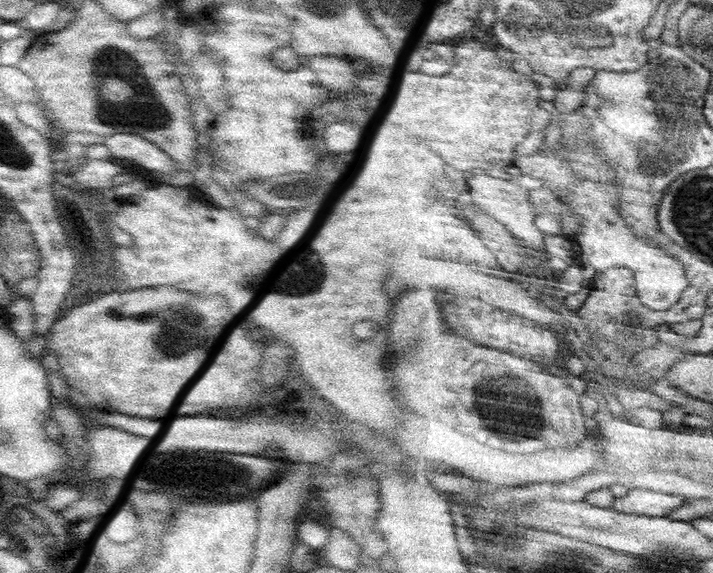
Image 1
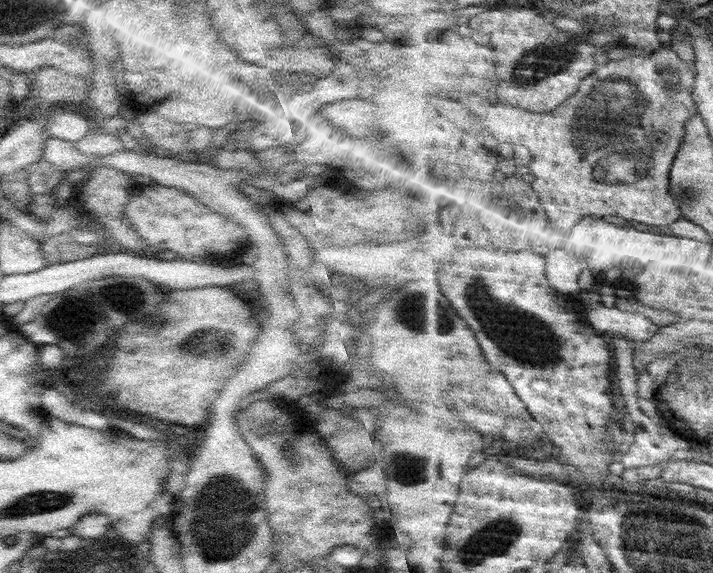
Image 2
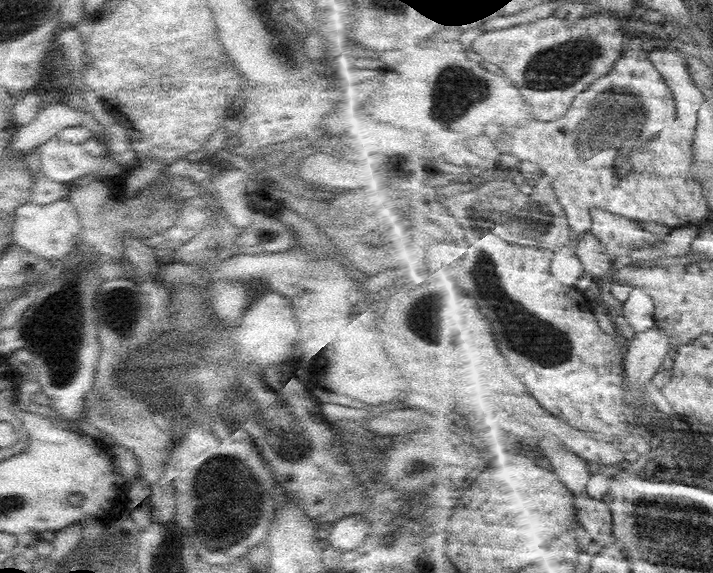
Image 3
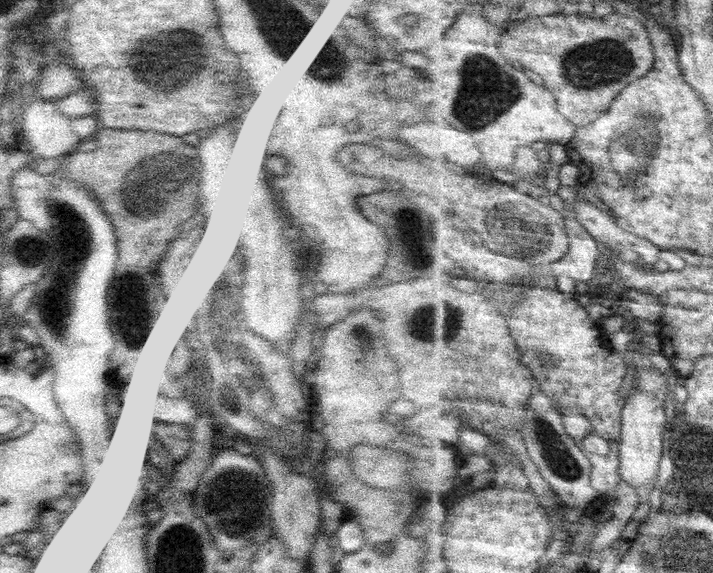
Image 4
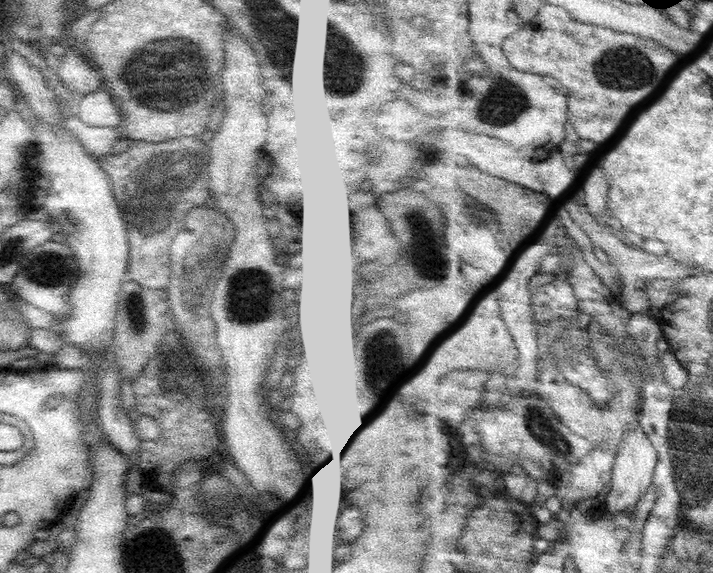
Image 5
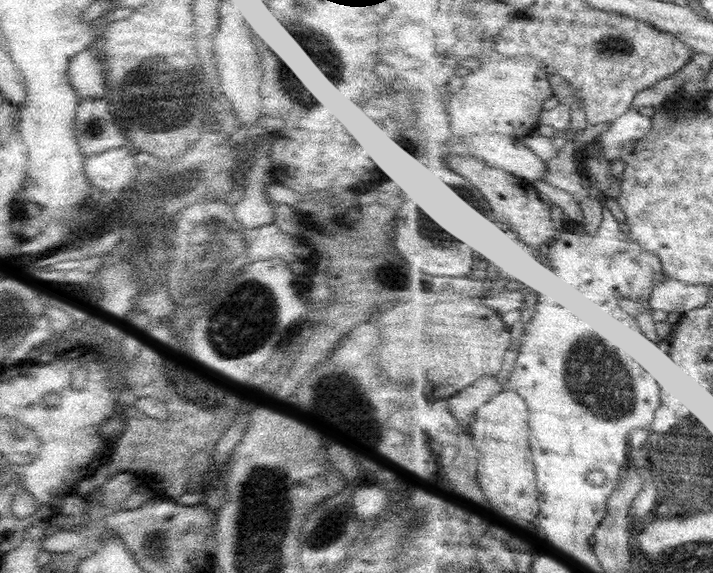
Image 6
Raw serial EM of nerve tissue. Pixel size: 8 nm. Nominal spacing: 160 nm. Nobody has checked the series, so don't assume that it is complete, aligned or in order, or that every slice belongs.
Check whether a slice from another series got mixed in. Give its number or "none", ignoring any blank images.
none

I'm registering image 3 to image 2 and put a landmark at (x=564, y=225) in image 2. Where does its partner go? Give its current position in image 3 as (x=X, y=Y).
(x=580, y=222)

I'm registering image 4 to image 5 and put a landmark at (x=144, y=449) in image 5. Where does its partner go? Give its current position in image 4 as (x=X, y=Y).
(x=167, y=448)

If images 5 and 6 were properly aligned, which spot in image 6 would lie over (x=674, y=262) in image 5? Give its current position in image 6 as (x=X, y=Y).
(x=677, y=273)

